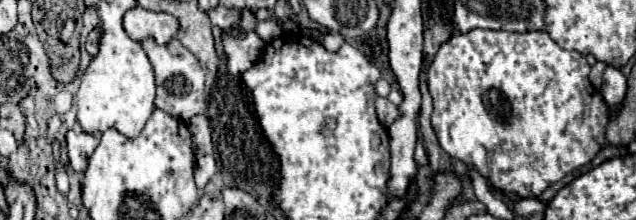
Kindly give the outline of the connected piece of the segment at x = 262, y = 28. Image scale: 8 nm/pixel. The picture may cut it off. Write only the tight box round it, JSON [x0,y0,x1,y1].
[254,21,282,41]

